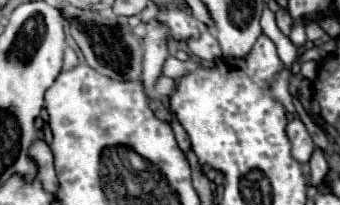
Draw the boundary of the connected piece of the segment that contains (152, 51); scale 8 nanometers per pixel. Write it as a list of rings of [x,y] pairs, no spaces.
[[[150,21],[146,25],[146,35],[144,35],[144,69],[142,69],[142,83],[148,91],[154,89],[156,79],[162,75],[162,65],[168,57],[166,49],[166,27],[158,25],[156,21]]]

